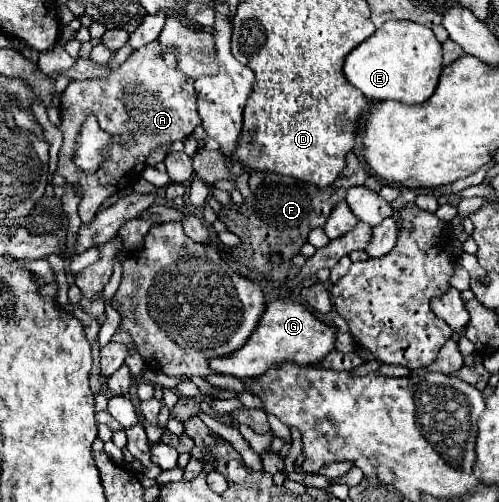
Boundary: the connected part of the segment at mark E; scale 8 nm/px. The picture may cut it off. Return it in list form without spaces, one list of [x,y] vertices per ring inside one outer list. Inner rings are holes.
[[[401,20],[385,22],[373,36],[355,46],[343,62],[347,82],[369,100],[397,100],[403,104],[423,104],[435,92],[441,70],[441,44],[433,30]]]

